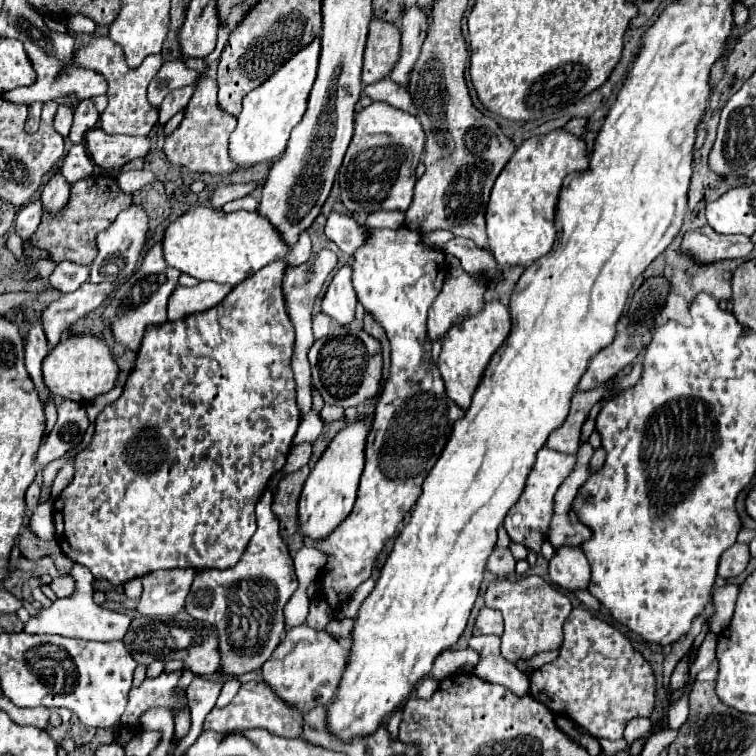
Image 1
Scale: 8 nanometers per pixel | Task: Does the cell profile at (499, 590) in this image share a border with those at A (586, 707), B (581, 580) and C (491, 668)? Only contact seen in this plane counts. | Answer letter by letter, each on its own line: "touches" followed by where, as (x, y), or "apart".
A: touches (563, 628)
B: touches (552, 583)
C: touches (502, 655)

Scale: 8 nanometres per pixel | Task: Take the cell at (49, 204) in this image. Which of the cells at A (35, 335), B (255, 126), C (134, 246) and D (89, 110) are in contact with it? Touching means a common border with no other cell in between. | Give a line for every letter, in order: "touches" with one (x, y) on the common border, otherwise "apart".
A: apart
B: apart
C: apart
D: apart

